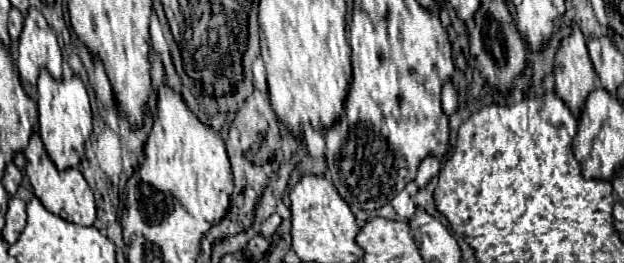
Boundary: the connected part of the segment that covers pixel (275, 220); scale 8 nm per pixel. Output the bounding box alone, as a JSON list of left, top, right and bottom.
[261,214,282,237]

